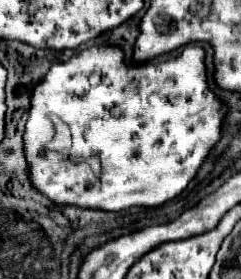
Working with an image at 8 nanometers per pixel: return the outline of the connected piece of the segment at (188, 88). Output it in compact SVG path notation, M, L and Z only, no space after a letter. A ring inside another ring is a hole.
M97 45L73 55L65 63L55 63L31 95L25 129L25 157L31 169L31 183L53 203L69 203L83 209L121 211L135 205L155 207L177 197L197 175L197 169L221 137L225 107L215 93L195 95L199 93L199 85L205 93L207 77L201 47L187 47L183 55L167 61L167 65L129 65L123 59L123 51L113 45ZM53 115L71 129L73 149L67 153L47 147L53 137Z

